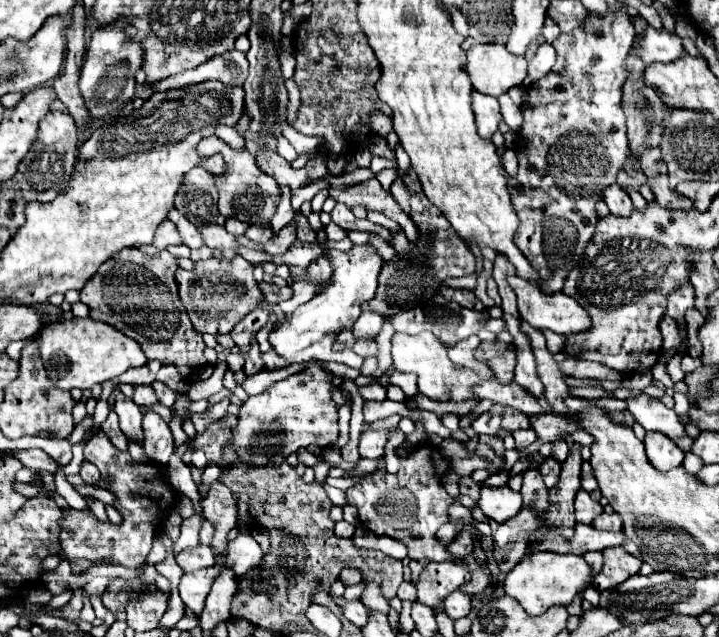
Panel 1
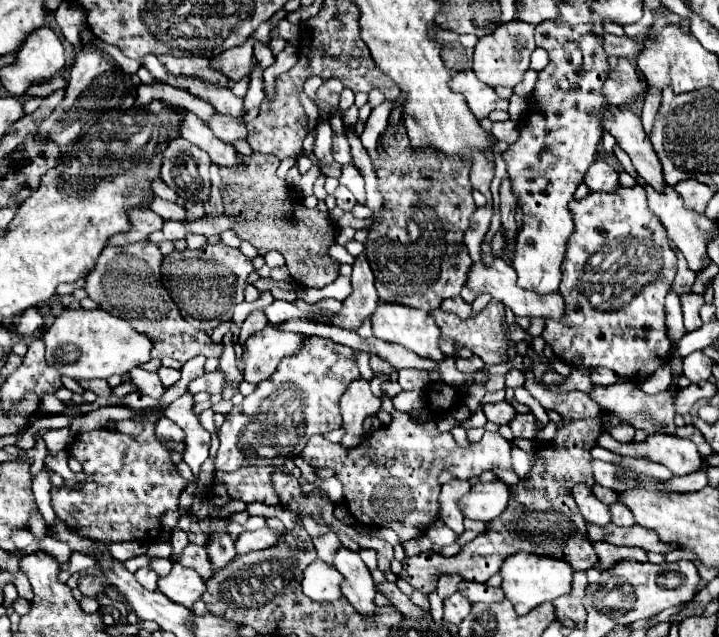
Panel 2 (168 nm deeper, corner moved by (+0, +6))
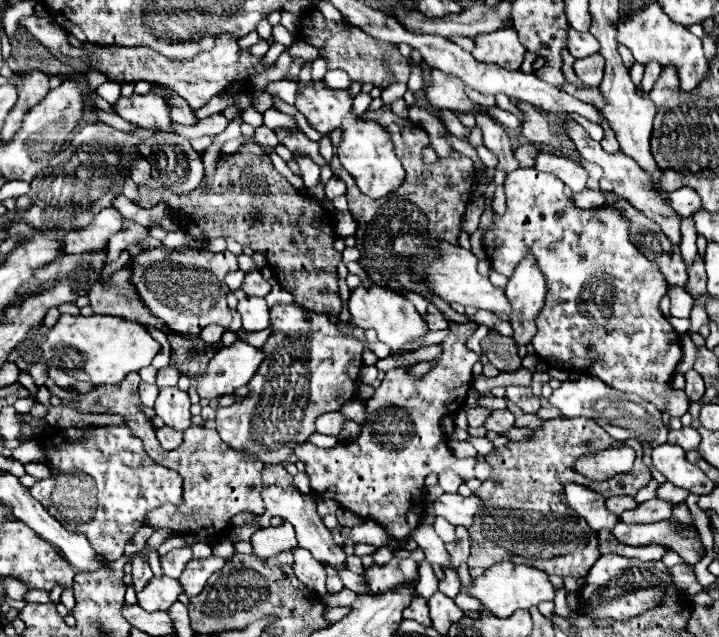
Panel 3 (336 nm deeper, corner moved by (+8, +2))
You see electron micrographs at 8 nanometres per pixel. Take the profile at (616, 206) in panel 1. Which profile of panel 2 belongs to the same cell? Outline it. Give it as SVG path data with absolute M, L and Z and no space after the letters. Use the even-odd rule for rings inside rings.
M595 160L587 174L585 174L585 184L589 190L603 190L603 192L613 192L613 188L619 188L619 172L615 166L611 166L605 160Z

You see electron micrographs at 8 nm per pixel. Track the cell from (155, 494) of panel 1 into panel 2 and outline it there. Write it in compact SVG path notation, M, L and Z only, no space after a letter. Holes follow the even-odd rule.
M145 422L143 432L137 436L107 428L77 434L69 444L69 454L81 462L87 474L81 490L81 504L69 504L69 500L77 502L77 490L69 488L51 490L51 504L57 516L81 524L81 532L89 538L105 542L151 542L159 536L161 514L179 508L179 496L187 482L179 476L169 452L161 448L153 422ZM93 440L101 442L93 444ZM61 500L67 500L67 504L61 504Z

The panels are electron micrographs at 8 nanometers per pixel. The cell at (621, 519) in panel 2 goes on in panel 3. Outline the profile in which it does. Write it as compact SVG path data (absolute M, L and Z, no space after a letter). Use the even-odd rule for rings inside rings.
M653 498L653 500L647 500L647 502L637 504L637 508L633 508L633 510L625 510L619 516L619 520L625 522L625 524L651 524L651 522L661 522L661 520L671 518L671 506L673 504L669 504L665 500Z

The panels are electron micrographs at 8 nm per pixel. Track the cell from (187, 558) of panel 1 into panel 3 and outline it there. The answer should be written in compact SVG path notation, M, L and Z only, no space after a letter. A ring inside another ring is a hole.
M217 556L197 558L197 560L193 558L193 560L189 560L187 566L185 566L185 570L183 570L183 574L181 574L181 578L179 578L181 586L185 588L185 594L187 594L189 598L191 598L191 596L197 596L197 594L203 590L205 582L209 580L209 576L211 576L213 572L221 570L223 564L225 564L225 558Z

